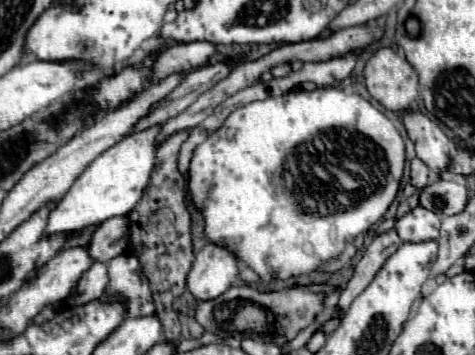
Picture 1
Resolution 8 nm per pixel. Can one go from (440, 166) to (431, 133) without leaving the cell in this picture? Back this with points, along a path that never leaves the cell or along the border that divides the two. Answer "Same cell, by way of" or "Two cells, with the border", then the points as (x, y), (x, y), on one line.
Same cell, by way of (435, 151)

